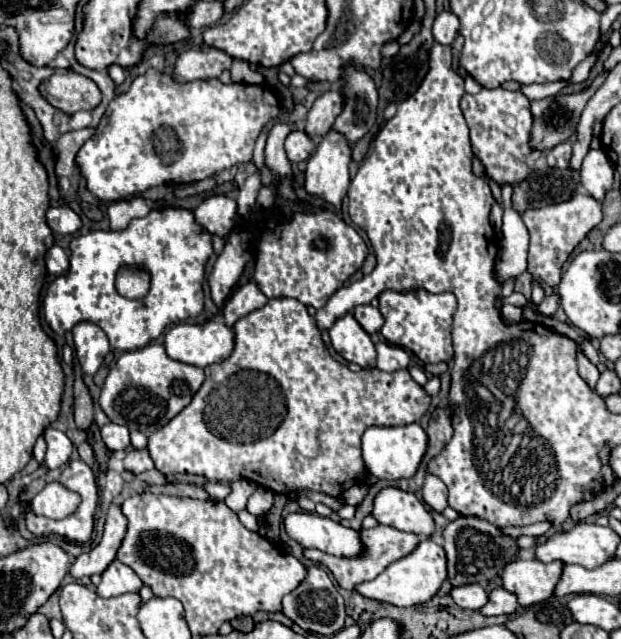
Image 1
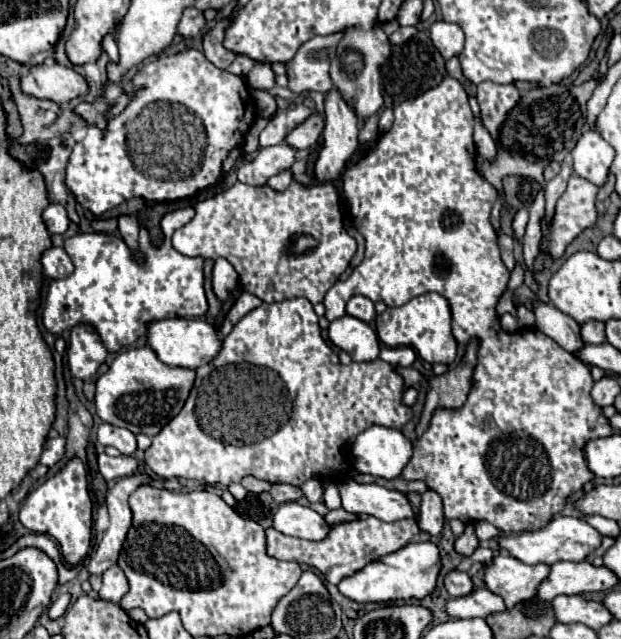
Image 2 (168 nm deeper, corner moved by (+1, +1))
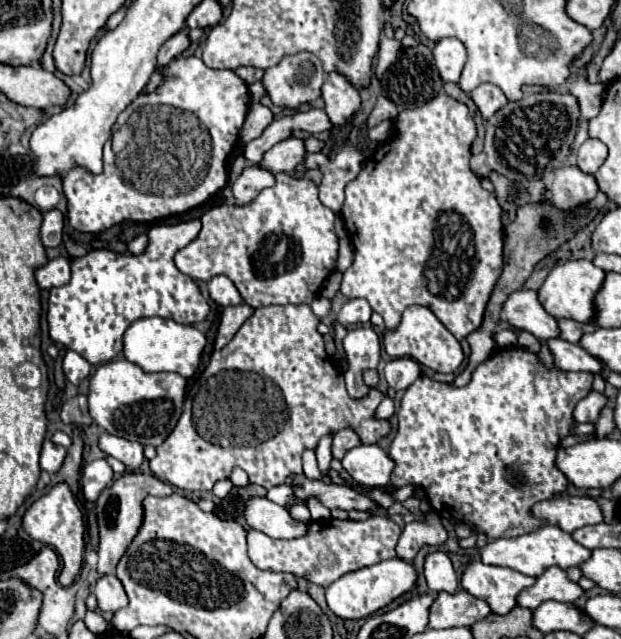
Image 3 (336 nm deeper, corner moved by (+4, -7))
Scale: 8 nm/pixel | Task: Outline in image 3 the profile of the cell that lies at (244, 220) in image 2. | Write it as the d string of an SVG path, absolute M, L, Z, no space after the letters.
M276 174L276 184L264 188L250 204L220 204L210 208L200 220L200 234L180 248L174 262L180 272L194 280L210 280L216 274L228 276L242 300L252 308L270 304L312 304L322 290L326 278L336 270L338 238L334 232L334 212L318 198L318 186L308 178L292 178L290 174Z

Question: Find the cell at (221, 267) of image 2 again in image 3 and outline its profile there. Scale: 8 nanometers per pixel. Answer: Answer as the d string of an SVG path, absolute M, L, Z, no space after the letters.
M214 276L208 282L208 292L218 306L236 306L242 302L234 282L228 276Z

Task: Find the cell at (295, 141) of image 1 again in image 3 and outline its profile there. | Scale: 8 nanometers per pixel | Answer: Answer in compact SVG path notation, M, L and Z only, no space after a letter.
M258 164L244 168L244 172L232 184L236 204L248 204L250 200L254 200L254 196L260 190L270 188L274 182L276 182L276 176Z

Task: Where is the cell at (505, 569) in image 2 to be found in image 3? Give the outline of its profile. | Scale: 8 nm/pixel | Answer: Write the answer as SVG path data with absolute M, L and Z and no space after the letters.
M472 562L462 576L462 588L480 600L486 600L494 614L508 614L516 608L518 594L534 582L536 578L512 568L488 566L482 562Z

